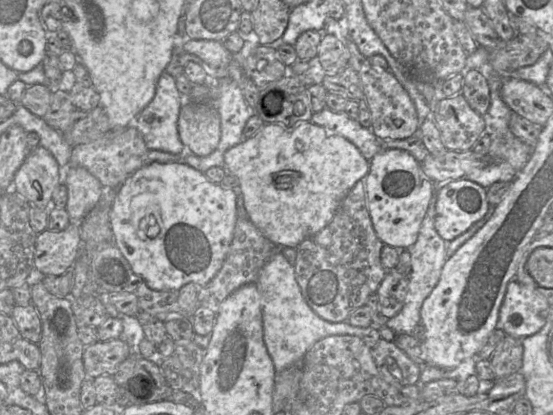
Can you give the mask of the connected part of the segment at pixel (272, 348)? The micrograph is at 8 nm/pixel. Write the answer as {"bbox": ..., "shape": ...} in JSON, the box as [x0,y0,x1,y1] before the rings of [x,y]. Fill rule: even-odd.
{"bbox":[256,251,369,374],"shape":[[[281,251],[272,254],[261,269],[256,283],[261,298],[264,344],[277,374],[300,364],[306,352],[325,337],[351,335],[362,338],[369,332],[369,327],[355,327],[347,321],[332,323],[317,315],[302,295],[294,265],[289,263]]]}

